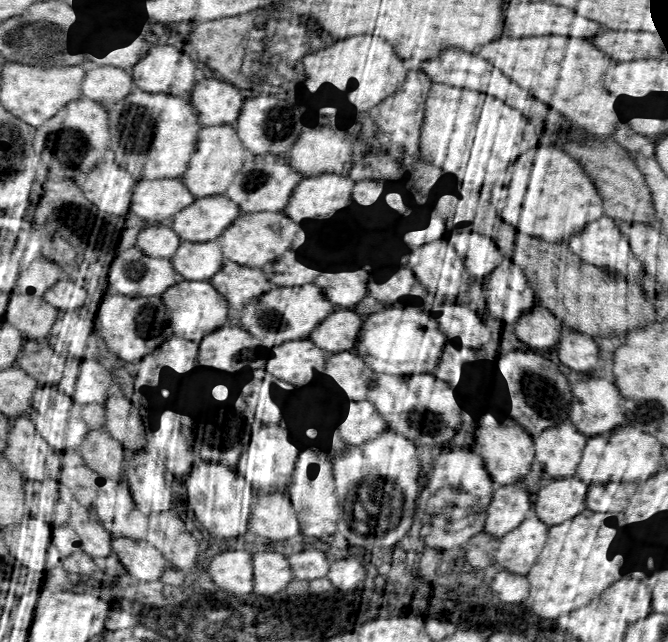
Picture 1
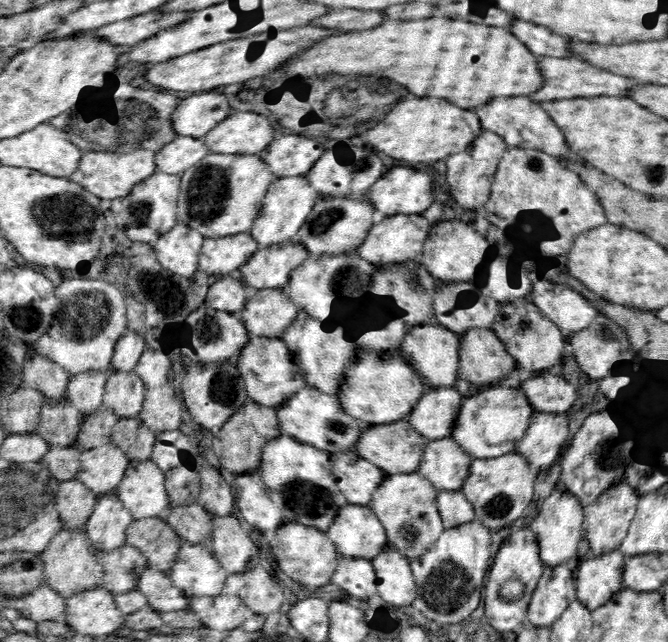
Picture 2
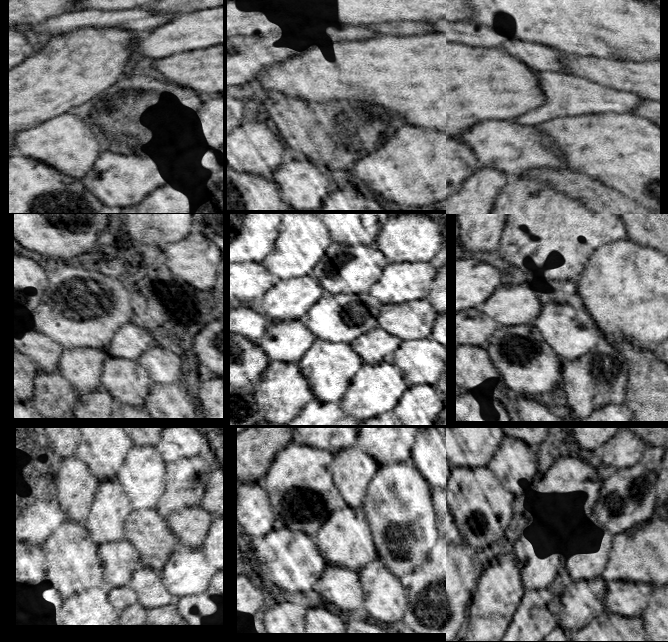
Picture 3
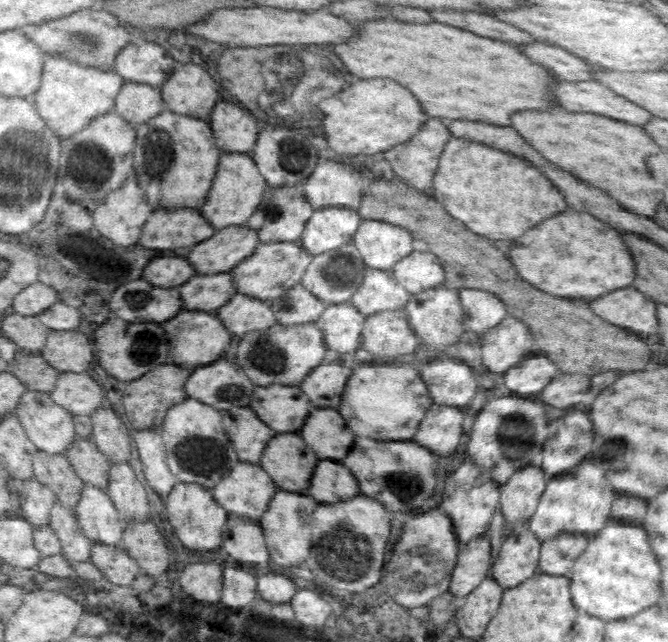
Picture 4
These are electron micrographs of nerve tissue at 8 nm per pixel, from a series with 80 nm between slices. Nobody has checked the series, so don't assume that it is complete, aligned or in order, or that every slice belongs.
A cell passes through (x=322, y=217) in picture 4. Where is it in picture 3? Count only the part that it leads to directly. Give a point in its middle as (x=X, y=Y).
(x=404, y=281)

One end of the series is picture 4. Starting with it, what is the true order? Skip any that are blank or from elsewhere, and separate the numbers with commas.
4, 1, 2, 3

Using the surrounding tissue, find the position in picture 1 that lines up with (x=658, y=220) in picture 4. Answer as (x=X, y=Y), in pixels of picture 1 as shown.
(x=624, y=136)

